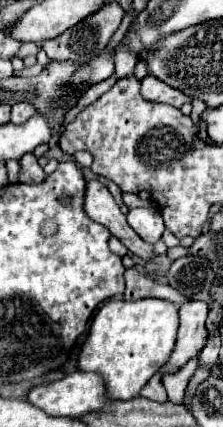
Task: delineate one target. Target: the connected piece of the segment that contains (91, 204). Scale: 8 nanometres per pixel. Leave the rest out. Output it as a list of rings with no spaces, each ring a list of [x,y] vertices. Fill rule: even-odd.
[[[96,178],[92,182],[86,184],[86,194],[84,194],[84,212],[88,218],[92,218],[94,222],[106,226],[112,236],[120,238],[124,242],[124,246],[138,258],[152,262],[156,258],[154,254],[154,246],[146,244],[144,240],[140,240],[134,230],[128,226],[126,216],[122,214],[122,210],[118,208],[118,204],[114,202],[112,194],[108,192],[108,188]]]

